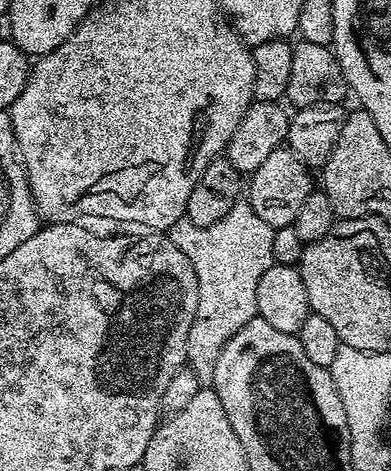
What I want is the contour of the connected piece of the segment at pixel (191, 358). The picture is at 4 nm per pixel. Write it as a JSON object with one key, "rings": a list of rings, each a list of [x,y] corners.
{"rings":[[[247,200],[236,202],[217,224],[209,224],[209,228],[193,224],[186,216],[171,226],[171,242],[185,252],[189,264],[193,264],[193,272],[197,272],[197,312],[189,328],[186,354],[188,367],[197,376],[200,387],[214,385],[221,349],[257,316],[257,284],[275,262],[275,232],[276,227],[265,224]]]}

